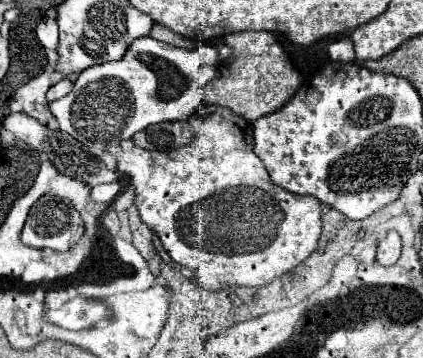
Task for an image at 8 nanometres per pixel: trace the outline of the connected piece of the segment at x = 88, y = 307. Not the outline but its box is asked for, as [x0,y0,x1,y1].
[46,297,110,331]

